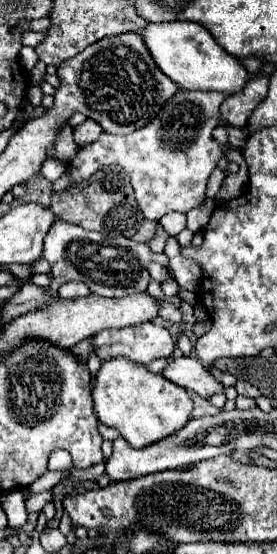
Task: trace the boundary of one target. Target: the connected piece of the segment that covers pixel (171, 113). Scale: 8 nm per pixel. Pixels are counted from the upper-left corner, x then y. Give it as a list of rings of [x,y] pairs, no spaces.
[[[178,89],[178,93],[164,103],[164,107],[156,113],[154,119],[150,119],[142,129],[130,133],[130,135],[110,135],[102,133],[94,143],[78,147],[74,159],[68,163],[70,171],[70,185],[78,185],[86,181],[90,175],[98,171],[100,165],[110,165],[116,163],[120,165],[134,187],[134,197],[136,203],[146,219],[160,219],[162,215],[170,211],[180,211],[186,213],[192,207],[198,207],[206,199],[206,181],[212,175],[212,171],[218,167],[218,161],[224,157],[226,145],[220,145],[214,141],[212,131],[220,123],[220,105],[226,99],[226,93],[218,91],[188,91],[188,89]]]

